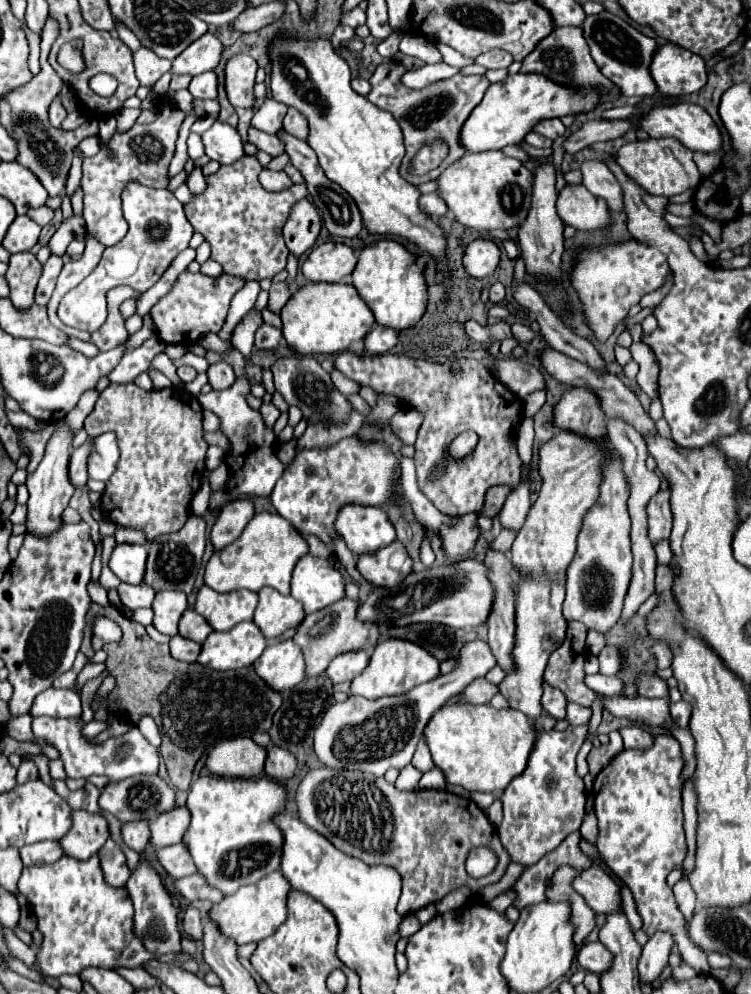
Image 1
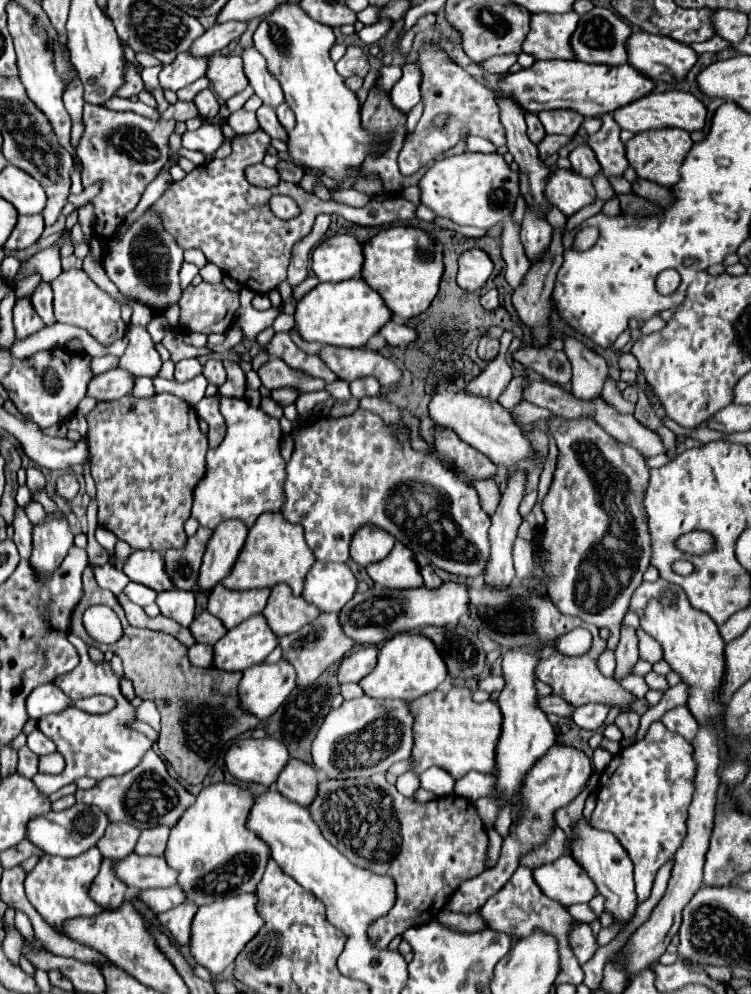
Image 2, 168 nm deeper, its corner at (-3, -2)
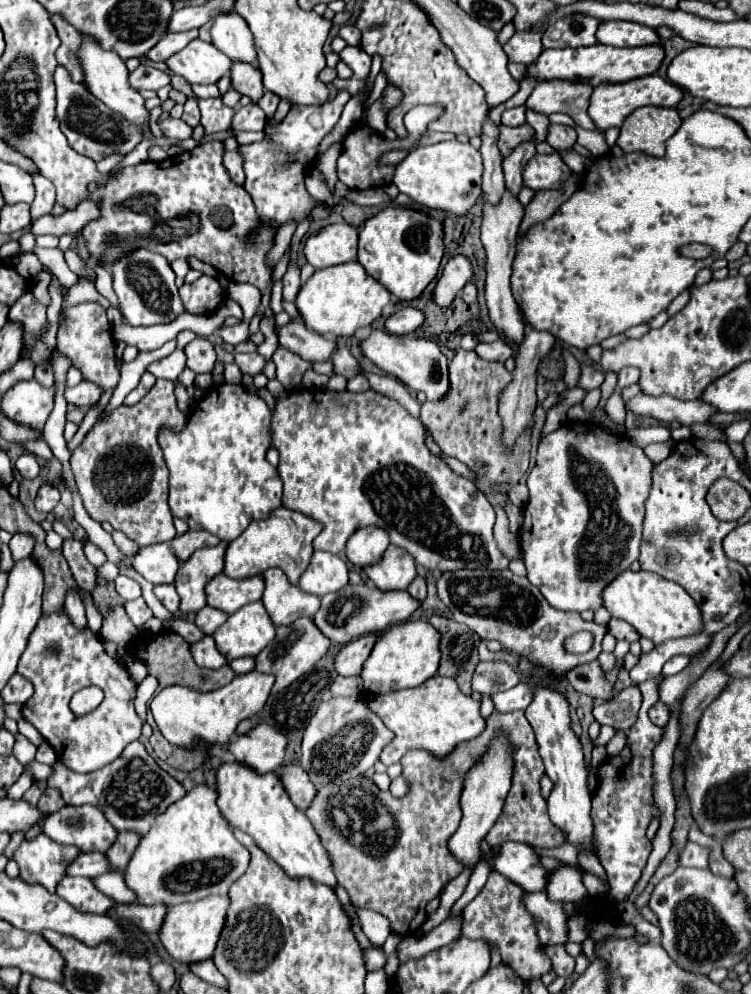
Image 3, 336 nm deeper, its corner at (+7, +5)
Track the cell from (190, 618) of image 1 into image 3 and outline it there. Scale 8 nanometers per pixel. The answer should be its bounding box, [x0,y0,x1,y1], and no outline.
[195,607,227,635]

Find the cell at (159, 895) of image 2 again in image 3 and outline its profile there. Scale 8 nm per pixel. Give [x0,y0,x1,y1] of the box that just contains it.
[93,873,135,903]

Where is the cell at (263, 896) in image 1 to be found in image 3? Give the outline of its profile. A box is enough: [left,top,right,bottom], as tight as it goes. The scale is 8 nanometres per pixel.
[159,895,229,963]

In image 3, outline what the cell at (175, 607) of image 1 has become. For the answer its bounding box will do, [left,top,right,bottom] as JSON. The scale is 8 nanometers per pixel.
[155,585,179,613]

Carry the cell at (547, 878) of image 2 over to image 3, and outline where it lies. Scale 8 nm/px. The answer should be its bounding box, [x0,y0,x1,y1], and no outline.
[495,843,547,891]

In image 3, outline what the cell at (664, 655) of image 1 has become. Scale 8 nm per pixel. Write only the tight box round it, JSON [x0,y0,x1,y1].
[609,619,639,641]

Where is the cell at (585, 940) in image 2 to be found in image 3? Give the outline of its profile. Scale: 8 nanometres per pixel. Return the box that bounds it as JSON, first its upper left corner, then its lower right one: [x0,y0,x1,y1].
[525,891,567,945]

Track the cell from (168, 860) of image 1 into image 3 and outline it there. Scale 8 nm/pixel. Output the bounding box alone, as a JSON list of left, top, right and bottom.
[69,853,109,877]

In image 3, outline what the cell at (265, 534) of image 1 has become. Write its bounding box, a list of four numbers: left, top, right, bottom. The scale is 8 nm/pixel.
[223,507,321,585]

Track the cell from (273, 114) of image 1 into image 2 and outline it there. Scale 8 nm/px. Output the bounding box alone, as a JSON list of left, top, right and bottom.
[243,48,285,108]

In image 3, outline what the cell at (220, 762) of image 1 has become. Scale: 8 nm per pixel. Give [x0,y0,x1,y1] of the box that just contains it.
[229,723,287,773]

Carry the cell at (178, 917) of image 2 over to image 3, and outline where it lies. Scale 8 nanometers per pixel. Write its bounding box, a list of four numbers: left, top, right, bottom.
[107,903,167,933]

